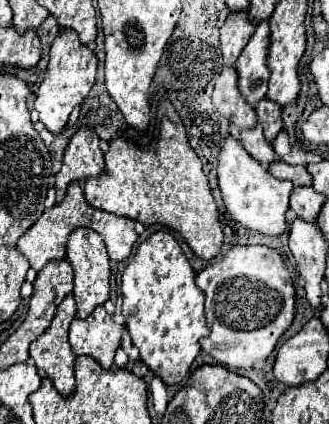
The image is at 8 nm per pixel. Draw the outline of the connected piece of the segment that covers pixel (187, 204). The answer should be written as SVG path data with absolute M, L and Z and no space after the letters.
M161 99L157 117L159 137L151 151L143 151L143 147L127 137L109 141L103 173L99 177L89 177L83 185L85 199L97 209L123 215L145 225L161 223L171 227L181 233L197 257L205 261L213 259L221 249L223 231L201 159L191 149L185 125L167 99Z

